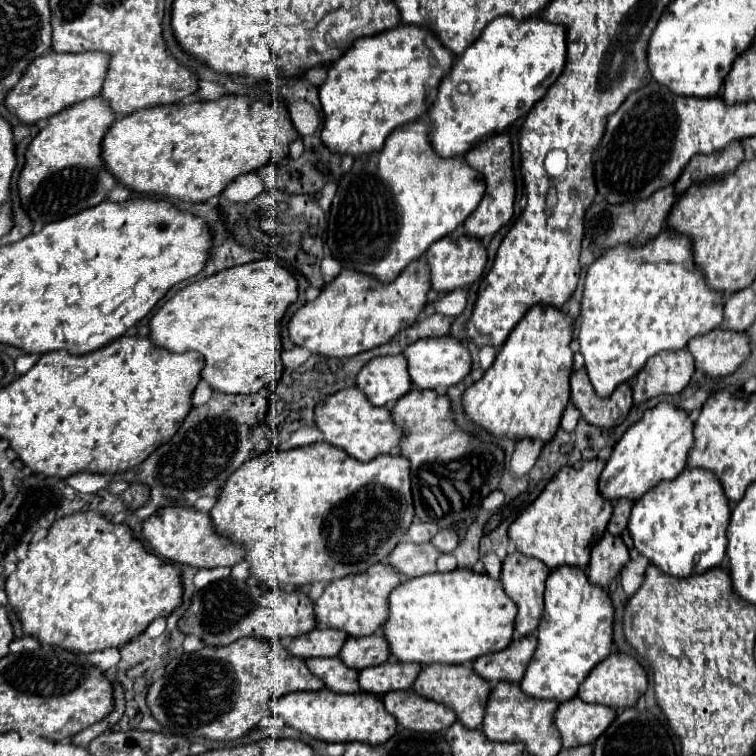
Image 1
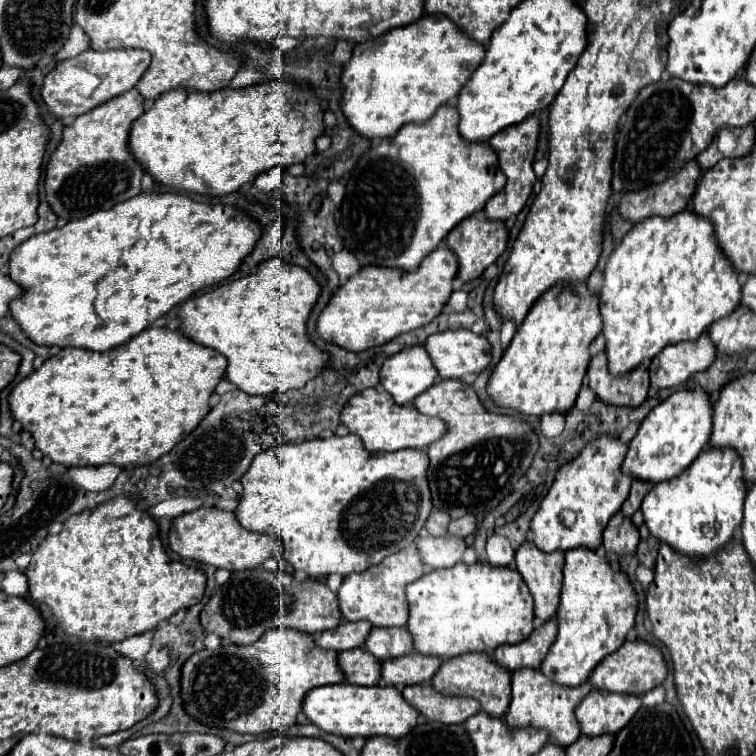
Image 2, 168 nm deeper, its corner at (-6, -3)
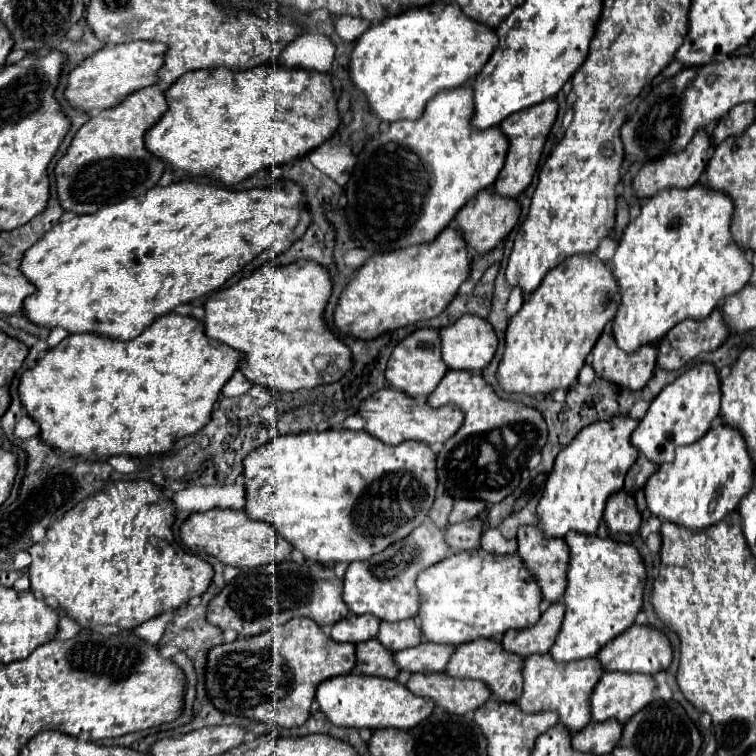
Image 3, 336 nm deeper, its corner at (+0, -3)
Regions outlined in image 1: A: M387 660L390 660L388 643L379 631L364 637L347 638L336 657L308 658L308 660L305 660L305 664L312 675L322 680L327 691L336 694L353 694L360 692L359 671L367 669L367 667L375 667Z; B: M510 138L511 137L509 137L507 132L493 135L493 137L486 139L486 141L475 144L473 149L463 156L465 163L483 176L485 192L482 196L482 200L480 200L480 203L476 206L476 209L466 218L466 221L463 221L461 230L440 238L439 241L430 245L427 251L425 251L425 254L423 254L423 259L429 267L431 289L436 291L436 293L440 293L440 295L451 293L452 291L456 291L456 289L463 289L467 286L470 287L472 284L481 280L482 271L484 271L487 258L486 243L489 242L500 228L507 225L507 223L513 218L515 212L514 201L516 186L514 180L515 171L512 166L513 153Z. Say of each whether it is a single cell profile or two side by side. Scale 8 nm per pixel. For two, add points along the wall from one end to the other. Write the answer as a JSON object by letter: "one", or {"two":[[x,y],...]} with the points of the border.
{"A":{"two":[[336,656],[347,665],[358,672]]},"B":{"two":[[461,230],[464,234],[478,238],[485,243]]}}

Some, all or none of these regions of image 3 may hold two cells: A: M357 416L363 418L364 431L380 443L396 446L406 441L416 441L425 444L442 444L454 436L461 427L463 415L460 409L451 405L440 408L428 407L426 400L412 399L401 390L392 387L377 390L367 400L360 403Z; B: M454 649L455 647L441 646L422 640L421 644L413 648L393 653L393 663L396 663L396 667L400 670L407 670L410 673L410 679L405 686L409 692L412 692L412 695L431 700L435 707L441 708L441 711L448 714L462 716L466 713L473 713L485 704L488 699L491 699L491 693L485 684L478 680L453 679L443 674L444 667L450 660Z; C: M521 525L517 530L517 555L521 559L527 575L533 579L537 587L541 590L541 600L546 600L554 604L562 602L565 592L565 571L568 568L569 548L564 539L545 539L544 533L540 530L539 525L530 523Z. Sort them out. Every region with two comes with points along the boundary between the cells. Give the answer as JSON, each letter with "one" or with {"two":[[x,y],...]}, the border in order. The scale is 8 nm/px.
{"A":"one","B":{"two":[[442,672],[417,672],[410,674]]},"C":"one"}

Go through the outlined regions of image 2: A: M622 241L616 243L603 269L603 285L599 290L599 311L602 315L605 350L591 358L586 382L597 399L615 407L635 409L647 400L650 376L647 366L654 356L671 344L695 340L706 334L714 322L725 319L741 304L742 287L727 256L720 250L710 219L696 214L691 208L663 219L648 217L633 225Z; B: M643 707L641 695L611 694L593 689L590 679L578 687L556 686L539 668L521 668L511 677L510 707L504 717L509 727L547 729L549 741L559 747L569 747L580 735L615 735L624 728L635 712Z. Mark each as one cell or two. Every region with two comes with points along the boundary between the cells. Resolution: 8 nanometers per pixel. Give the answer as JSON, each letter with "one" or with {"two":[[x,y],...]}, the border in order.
{"A":{"two":[[605,350],[607,367],[613,375],[624,374],[640,364],[646,366]]},"B":{"two":[[593,689],[574,709],[574,717],[578,722],[581,734]]}}

